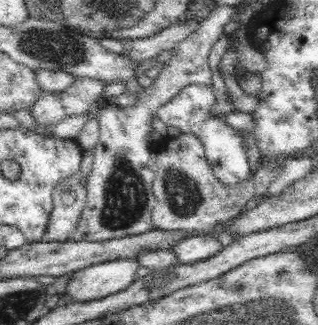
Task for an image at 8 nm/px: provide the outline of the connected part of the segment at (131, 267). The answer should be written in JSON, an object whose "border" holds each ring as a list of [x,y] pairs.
{"border":[[[115,259],[82,268],[71,274],[65,296],[88,302],[128,288],[142,264],[137,259]]]}

